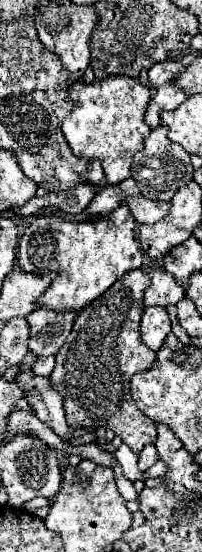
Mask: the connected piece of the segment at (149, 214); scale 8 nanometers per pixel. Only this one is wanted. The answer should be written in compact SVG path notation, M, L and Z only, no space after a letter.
M137 187L135 194L123 194L119 192L119 200L117 206L122 202L126 202L133 214L133 218L139 224L155 224L161 218L165 218L167 210L169 210L169 202L157 202L157 200L149 200L145 196L141 196L141 192Z

